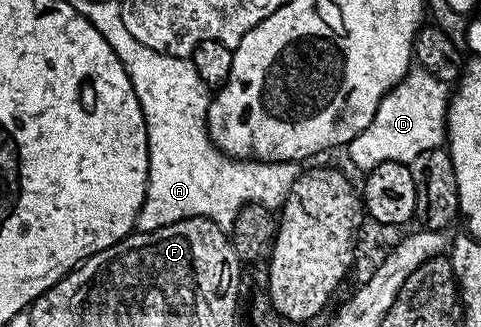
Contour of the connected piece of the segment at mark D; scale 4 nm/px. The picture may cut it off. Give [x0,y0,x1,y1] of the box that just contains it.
[349,68,448,172]

